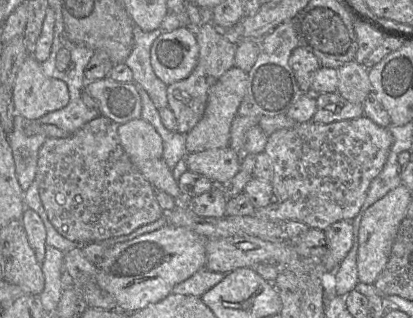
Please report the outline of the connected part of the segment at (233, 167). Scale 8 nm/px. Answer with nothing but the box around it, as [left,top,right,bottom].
[184,146,242,185]

